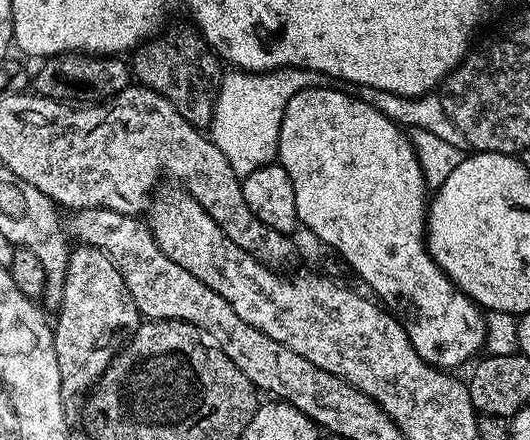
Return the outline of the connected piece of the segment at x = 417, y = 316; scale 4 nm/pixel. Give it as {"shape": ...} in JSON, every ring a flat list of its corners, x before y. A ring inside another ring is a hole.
{"shape":[[319,85,309,87,292,97,284,109,284,117,280,125,280,141,278,142,277,162,292,177,292,189,296,193,296,213,298,222,303,228,316,233,316,237,322,242,323,248,335,251,340,258,346,259,346,263,375,291,377,302,385,307,390,314,395,315,402,322,402,327,412,337,426,335,426,347,424,346,424,358,433,367,443,369,458,369,461,363,469,364,471,360,479,354,478,350,487,346,487,316,483,308,479,307,473,299,468,298,456,284,453,283,445,273,436,265,436,261,430,256,430,251,426,247,426,217,428,214,428,188,426,178,420,169,420,161,414,152,414,146,410,144,409,134,398,124,394,123,384,113,380,113,372,105,358,99,357,94,345,95,342,91,337,91,337,86]]}

